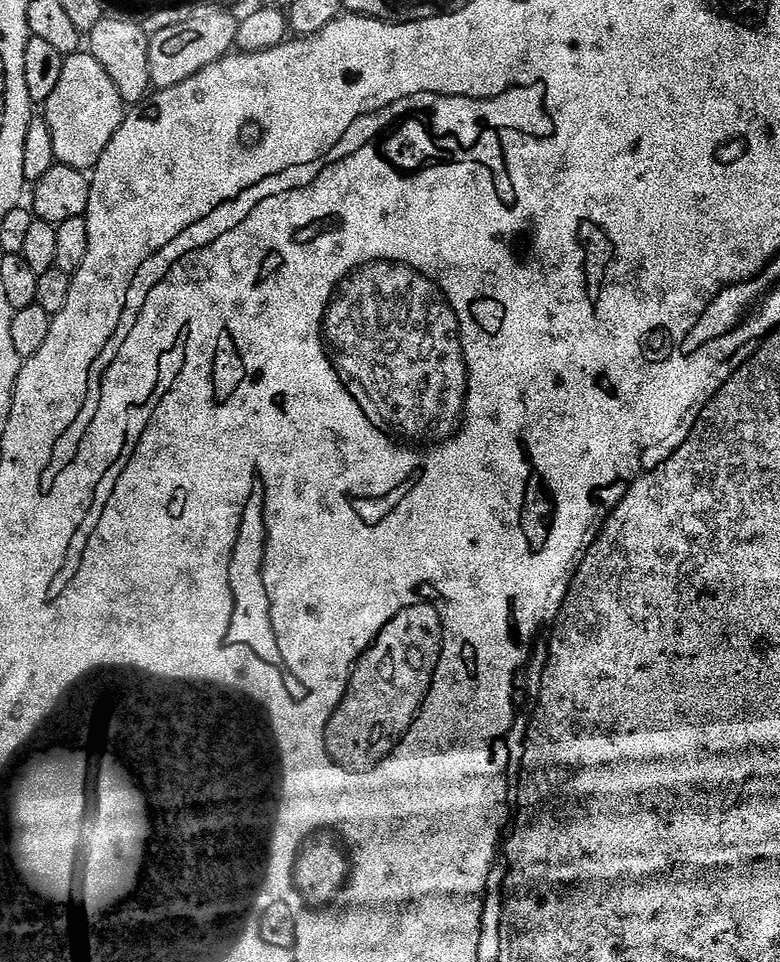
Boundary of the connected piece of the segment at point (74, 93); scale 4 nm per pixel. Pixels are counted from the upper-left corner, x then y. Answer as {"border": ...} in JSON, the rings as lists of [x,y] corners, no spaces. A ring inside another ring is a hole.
{"border":[[[87,51],[65,59],[62,79],[54,86],[54,94],[42,105],[44,121],[50,126],[50,138],[54,138],[54,154],[57,164],[65,164],[74,170],[87,173],[102,158],[102,150],[110,146],[110,138],[120,129],[126,115],[126,105],[118,94],[118,86],[110,82],[110,74],[102,70],[100,63]]]}

